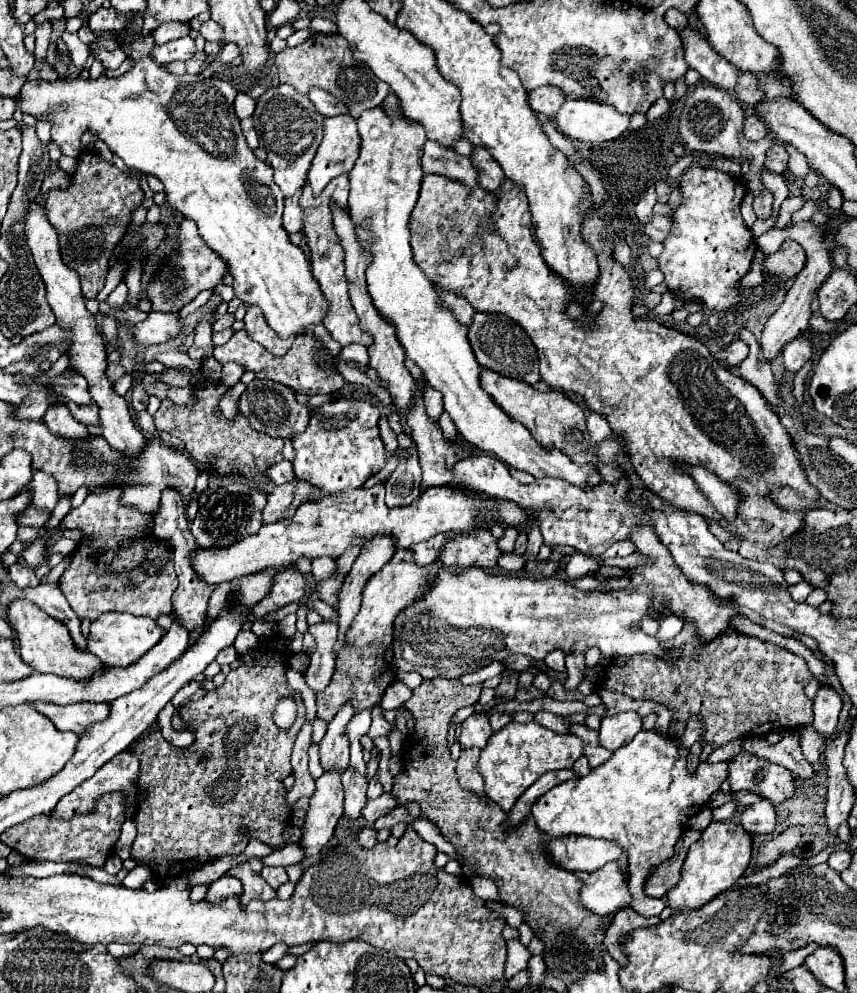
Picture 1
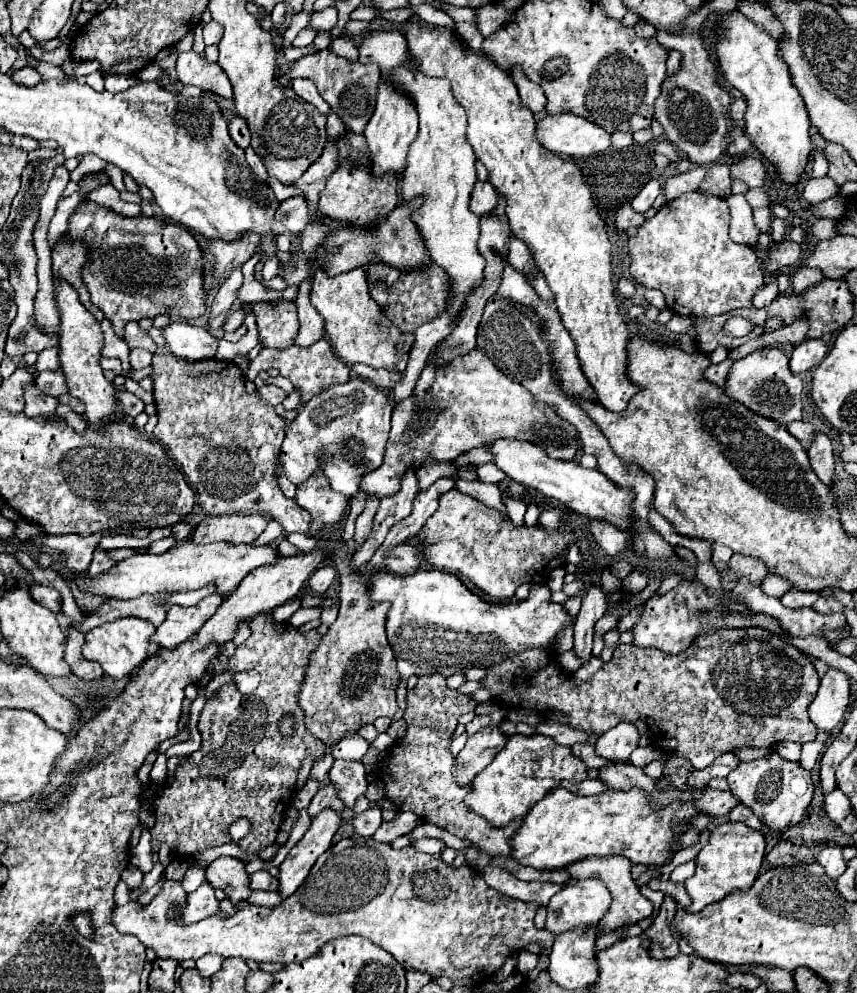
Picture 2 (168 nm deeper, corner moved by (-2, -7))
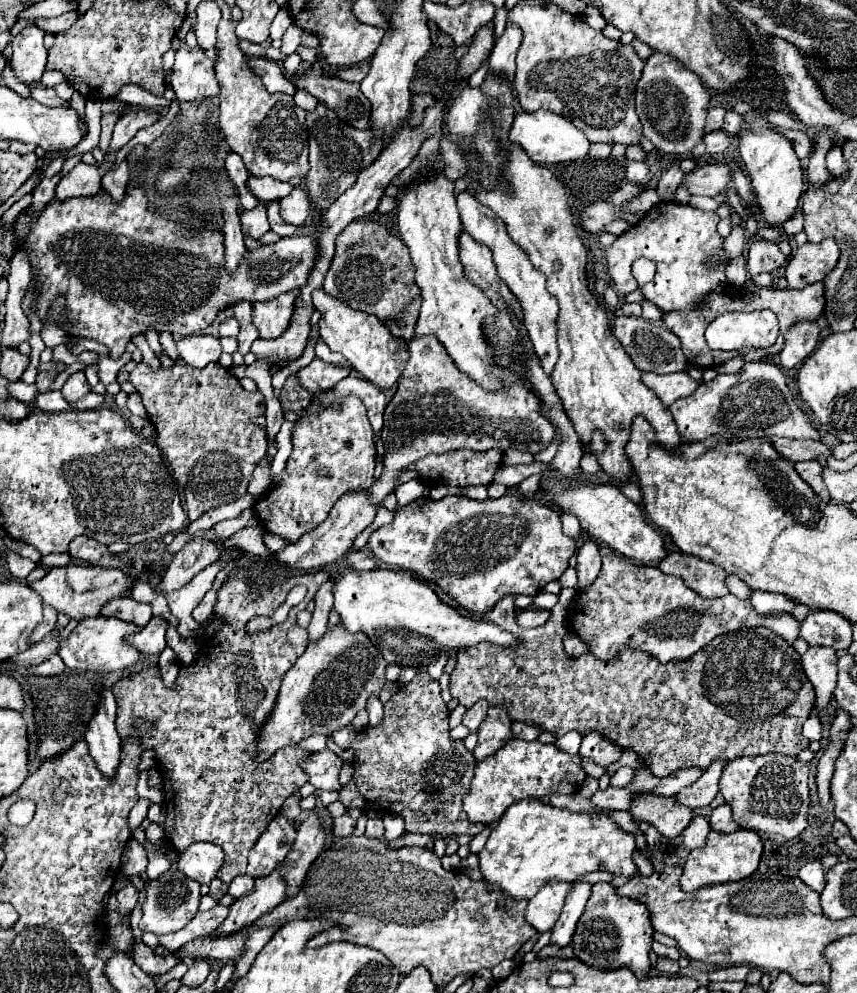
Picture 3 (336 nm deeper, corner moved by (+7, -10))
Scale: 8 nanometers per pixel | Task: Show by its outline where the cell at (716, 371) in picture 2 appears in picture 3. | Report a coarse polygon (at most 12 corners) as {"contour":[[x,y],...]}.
{"contour":[[687,371],[645,373],[643,383],[663,405],[689,397],[703,381]]}

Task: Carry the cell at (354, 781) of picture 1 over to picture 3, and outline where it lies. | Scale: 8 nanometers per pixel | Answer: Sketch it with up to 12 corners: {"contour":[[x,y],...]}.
{"contour":[[331,749],[301,765],[315,789],[341,791],[343,759]]}

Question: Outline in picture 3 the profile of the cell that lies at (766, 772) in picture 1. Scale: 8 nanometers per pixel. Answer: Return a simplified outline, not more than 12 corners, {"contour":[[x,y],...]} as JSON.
{"contour":[[733,759],[719,793],[743,829],[785,843],[807,827],[809,763]]}

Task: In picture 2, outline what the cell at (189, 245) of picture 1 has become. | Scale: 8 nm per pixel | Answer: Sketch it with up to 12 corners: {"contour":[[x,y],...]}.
{"contour":[[244,234],[240,242],[210,242],[216,278],[252,258],[260,238]]}

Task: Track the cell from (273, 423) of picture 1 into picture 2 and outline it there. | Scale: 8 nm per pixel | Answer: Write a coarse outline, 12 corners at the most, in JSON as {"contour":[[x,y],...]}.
{"contour":[[272,384],[260,388],[258,394],[266,404],[278,406],[288,396]]}

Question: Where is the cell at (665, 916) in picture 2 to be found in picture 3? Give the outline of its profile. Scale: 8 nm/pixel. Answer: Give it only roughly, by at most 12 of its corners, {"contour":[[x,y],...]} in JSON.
{"contour":[[659,957],[655,971],[675,975],[679,971],[677,961]]}

